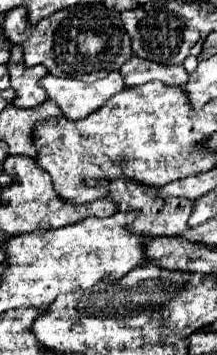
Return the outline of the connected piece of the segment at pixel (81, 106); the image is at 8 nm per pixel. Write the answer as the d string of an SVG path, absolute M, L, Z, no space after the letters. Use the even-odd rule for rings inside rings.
M111 71L111 75L95 83L83 83L79 79L63 79L63 77L45 75L41 79L41 87L45 89L47 97L61 107L63 117L75 121L75 119L87 117L91 111L101 107L105 99L121 91L125 85L119 71Z

